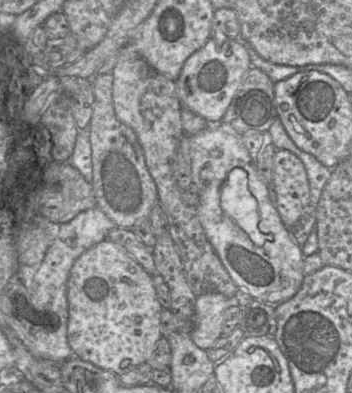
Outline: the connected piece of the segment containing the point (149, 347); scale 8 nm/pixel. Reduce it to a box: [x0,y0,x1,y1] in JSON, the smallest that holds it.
[67,239,162,375]

